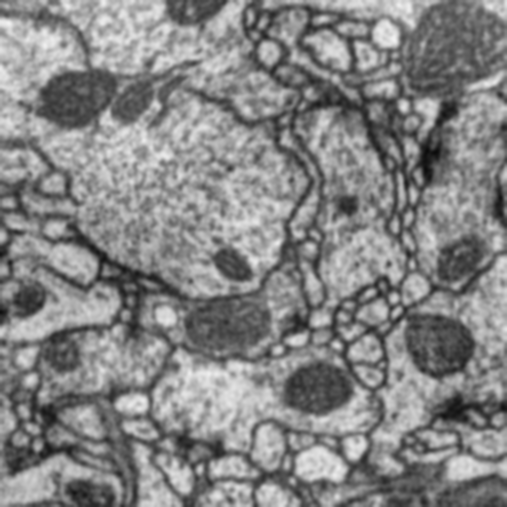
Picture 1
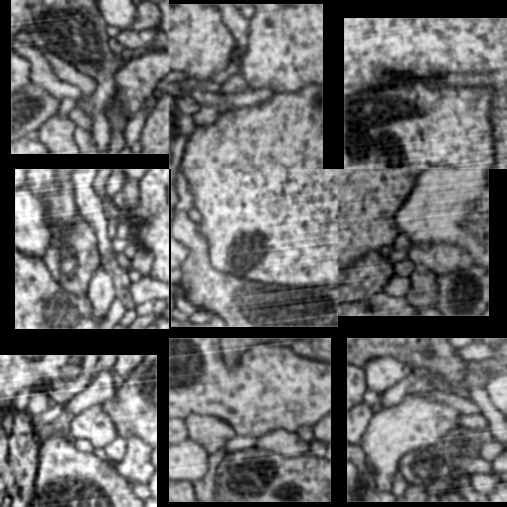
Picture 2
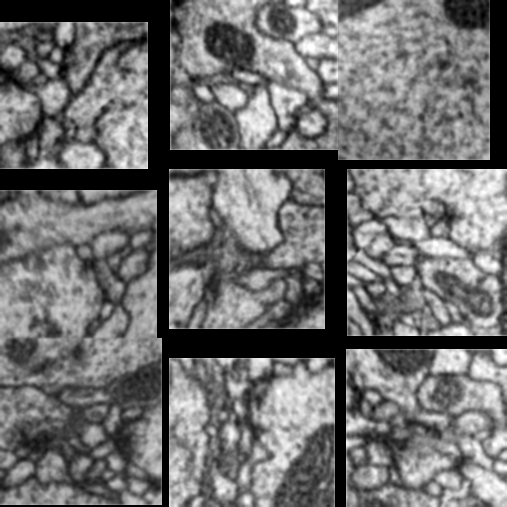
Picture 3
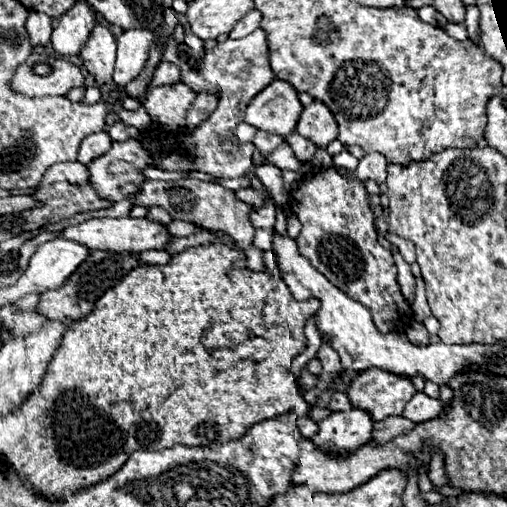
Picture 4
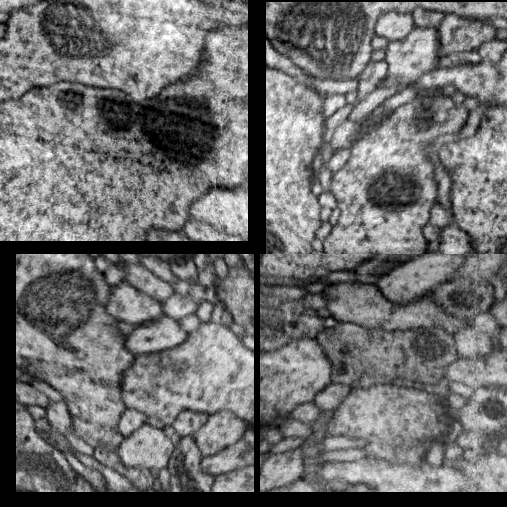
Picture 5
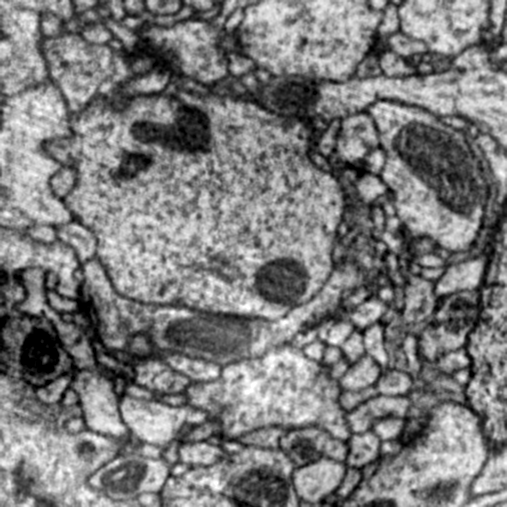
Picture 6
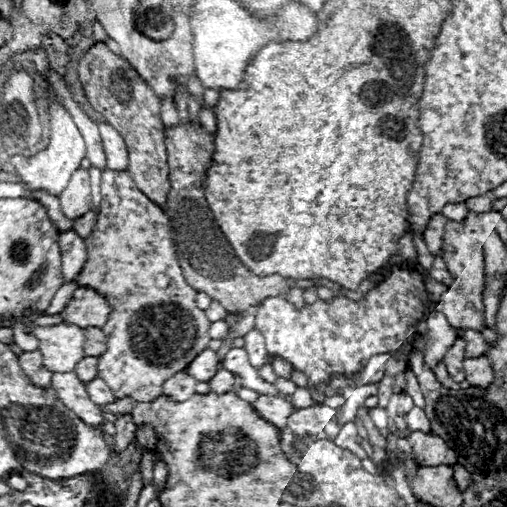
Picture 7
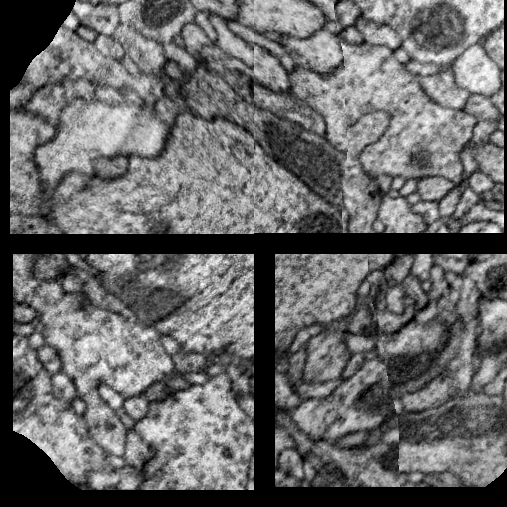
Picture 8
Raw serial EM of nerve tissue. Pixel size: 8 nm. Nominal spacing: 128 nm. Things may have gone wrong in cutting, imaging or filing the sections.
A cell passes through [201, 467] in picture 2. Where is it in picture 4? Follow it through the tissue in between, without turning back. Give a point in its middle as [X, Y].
[216, 15]

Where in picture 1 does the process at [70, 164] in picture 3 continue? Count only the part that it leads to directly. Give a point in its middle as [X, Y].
[56, 185]

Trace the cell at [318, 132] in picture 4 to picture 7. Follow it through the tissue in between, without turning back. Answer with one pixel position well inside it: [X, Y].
[206, 365]

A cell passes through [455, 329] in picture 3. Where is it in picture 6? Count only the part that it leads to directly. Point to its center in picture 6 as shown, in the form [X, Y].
[468, 275]

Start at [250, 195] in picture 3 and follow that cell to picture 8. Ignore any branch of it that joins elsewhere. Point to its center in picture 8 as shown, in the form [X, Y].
[85, 128]

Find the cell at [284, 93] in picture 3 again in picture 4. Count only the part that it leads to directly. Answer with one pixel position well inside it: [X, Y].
[98, 57]

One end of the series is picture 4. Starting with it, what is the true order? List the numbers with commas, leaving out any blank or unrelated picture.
4, 5, 1, 7, 2, 8, 6, 3

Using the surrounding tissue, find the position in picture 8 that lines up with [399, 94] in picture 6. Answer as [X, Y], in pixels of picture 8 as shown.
[319, 437]

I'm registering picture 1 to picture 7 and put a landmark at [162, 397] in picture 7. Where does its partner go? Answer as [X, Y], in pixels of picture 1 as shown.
[389, 394]

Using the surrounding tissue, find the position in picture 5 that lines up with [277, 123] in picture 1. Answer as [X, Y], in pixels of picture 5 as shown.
[480, 114]

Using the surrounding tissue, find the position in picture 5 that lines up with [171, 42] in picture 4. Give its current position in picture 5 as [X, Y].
[190, 483]

